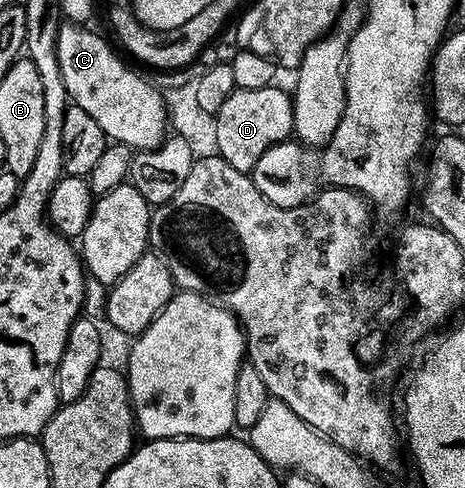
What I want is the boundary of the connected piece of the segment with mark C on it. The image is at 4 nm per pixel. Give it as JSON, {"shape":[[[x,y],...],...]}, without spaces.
{"shape":[[[60,23],[57,62],[68,99],[97,121],[110,141],[134,151],[155,150],[166,141],[168,110],[162,91],[131,70],[108,42],[78,23]]]}

